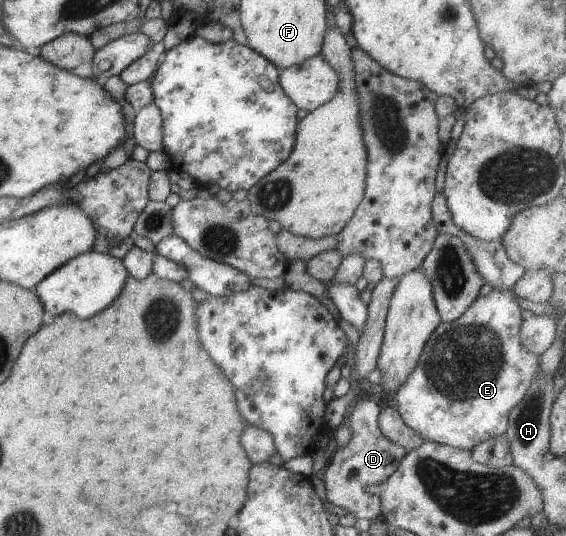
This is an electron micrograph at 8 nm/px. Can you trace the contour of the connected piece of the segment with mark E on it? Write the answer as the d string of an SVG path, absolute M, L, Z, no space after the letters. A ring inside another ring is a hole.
M493 288L487 295L475 298L475 301L473 301L457 319L450 322L441 322L429 334L419 354L417 365L406 377L406 380L394 395L395 403L397 403L396 410L399 412L403 423L405 423L409 429L412 429L419 437L422 437L423 441L429 440L436 444L443 444L452 448L470 451L472 447L477 446L478 443L486 439L503 437L508 424L509 410L524 396L533 372L539 367L538 355L527 351L521 345L518 333L523 320L519 313L521 313L521 308L519 308L517 304L517 296L512 288Z

